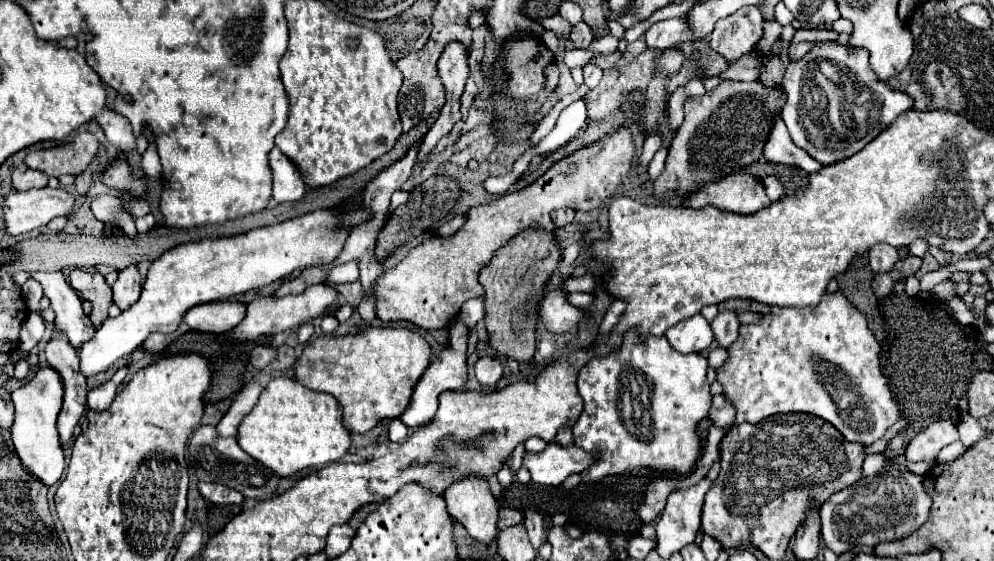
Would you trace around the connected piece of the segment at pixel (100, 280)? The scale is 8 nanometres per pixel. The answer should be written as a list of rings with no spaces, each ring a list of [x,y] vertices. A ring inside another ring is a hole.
[[[73,268],[69,274],[71,286],[77,290],[83,300],[91,302],[93,312],[91,312],[91,322],[93,326],[101,326],[101,322],[107,318],[107,308],[113,304],[111,298],[111,286],[107,284],[105,276],[101,272],[87,272],[81,268]]]

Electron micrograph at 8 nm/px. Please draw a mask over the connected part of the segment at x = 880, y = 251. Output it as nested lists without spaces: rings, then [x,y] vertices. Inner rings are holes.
[[[875,244],[869,250],[869,264],[873,272],[887,272],[893,268],[897,260],[899,260],[899,252],[889,244]]]

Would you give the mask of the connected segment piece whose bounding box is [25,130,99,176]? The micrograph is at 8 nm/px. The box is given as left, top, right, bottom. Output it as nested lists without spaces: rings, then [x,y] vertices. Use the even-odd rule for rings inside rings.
[[[79,132],[73,142],[45,148],[45,150],[31,150],[25,158],[27,166],[45,172],[47,176],[63,176],[63,174],[81,174],[91,158],[97,154],[97,138],[91,132]]]

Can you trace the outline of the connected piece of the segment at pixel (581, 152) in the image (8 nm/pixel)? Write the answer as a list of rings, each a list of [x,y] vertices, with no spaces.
[[[621,126],[615,132],[579,148],[577,152],[553,162],[553,166],[539,176],[527,190],[507,192],[497,200],[483,206],[469,208],[465,212],[465,224],[451,236],[433,236],[413,248],[395,268],[381,276],[375,286],[377,316],[383,322],[407,320],[425,330],[437,330],[449,326],[461,304],[481,296],[481,284],[477,282],[477,270],[489,262],[497,248],[527,226],[541,226],[553,230],[551,210],[571,206],[575,210],[599,208],[617,186],[629,176],[635,162],[635,142],[629,126]]]

